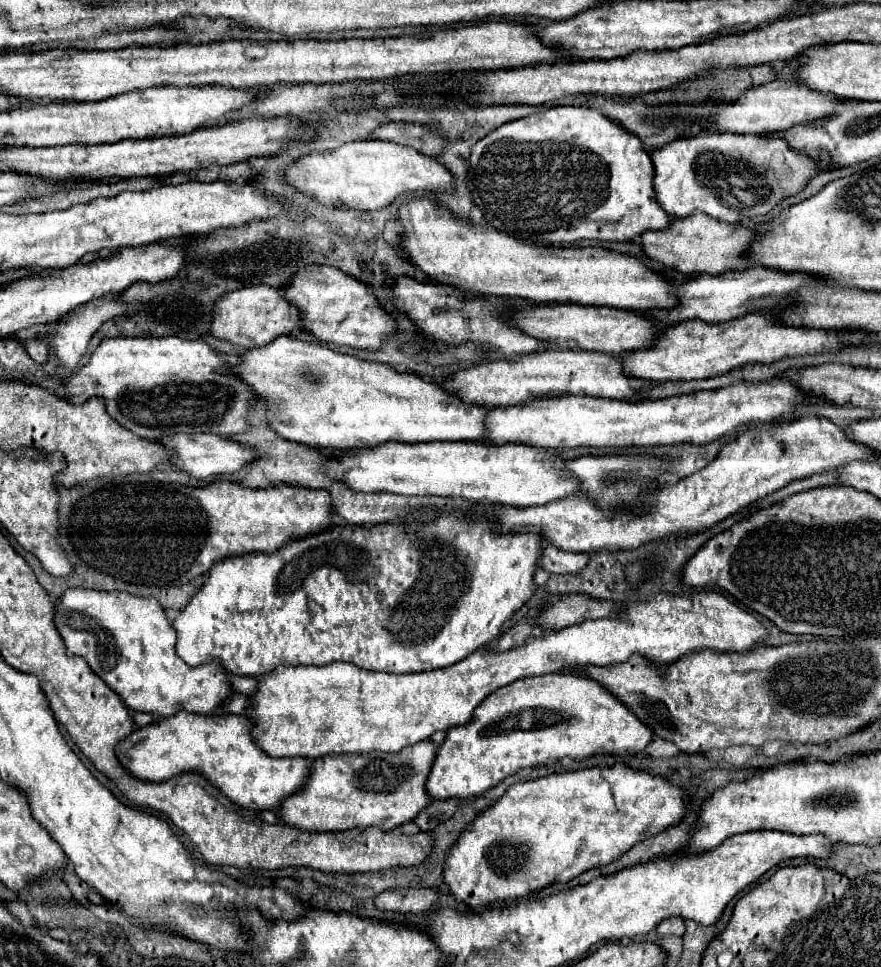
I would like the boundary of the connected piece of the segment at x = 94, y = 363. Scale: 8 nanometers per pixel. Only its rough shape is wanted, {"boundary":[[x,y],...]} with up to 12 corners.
{"boundary":[[104,338],[64,380],[140,438],[246,432],[204,342]]}

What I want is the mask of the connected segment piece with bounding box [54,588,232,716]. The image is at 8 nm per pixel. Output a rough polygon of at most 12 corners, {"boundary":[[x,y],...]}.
{"boundary":[[68,588],[54,626],[134,712],[214,714],[156,598]]}

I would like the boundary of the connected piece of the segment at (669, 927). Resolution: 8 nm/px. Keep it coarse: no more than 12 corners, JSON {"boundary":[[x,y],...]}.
{"boundary":[[668,918],[658,924],[660,936],[684,936],[686,924],[682,918]]}

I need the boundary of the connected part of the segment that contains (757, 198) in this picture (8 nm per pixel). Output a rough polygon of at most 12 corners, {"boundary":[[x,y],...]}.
{"boundary":[[716,130],[650,152],[656,200],[730,224],[768,214],[826,160]]}

